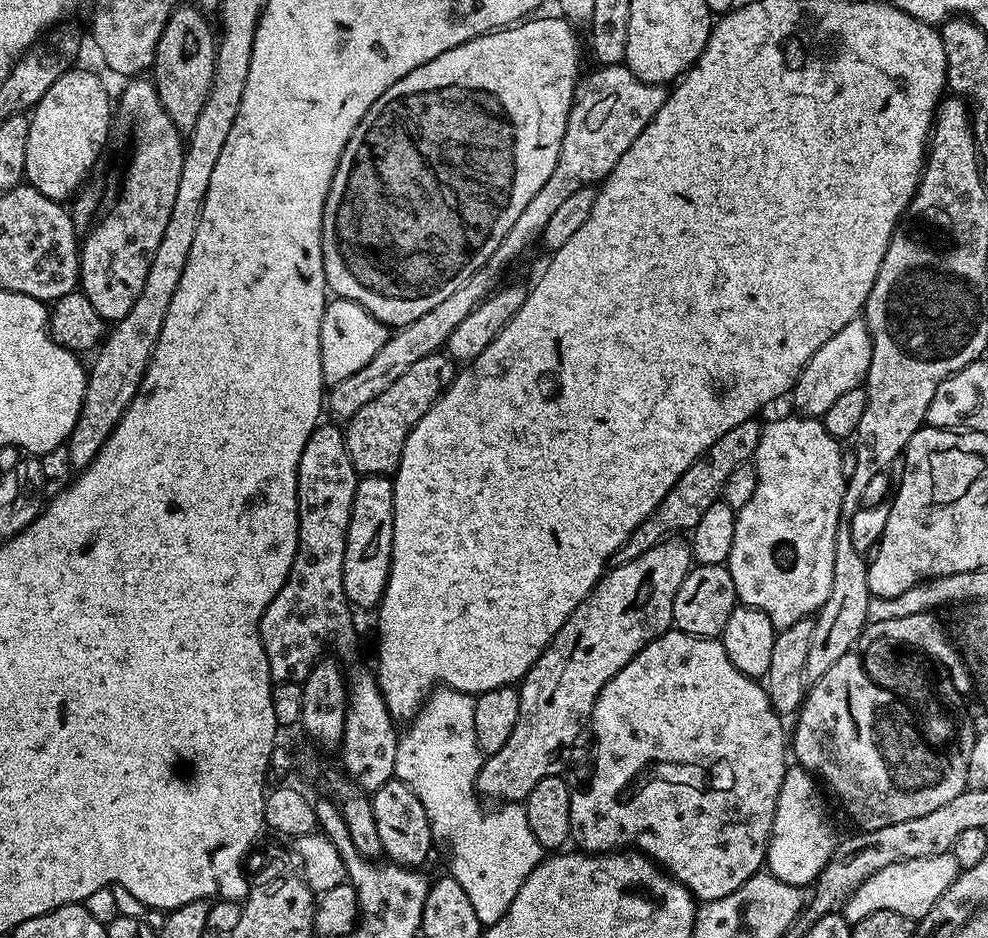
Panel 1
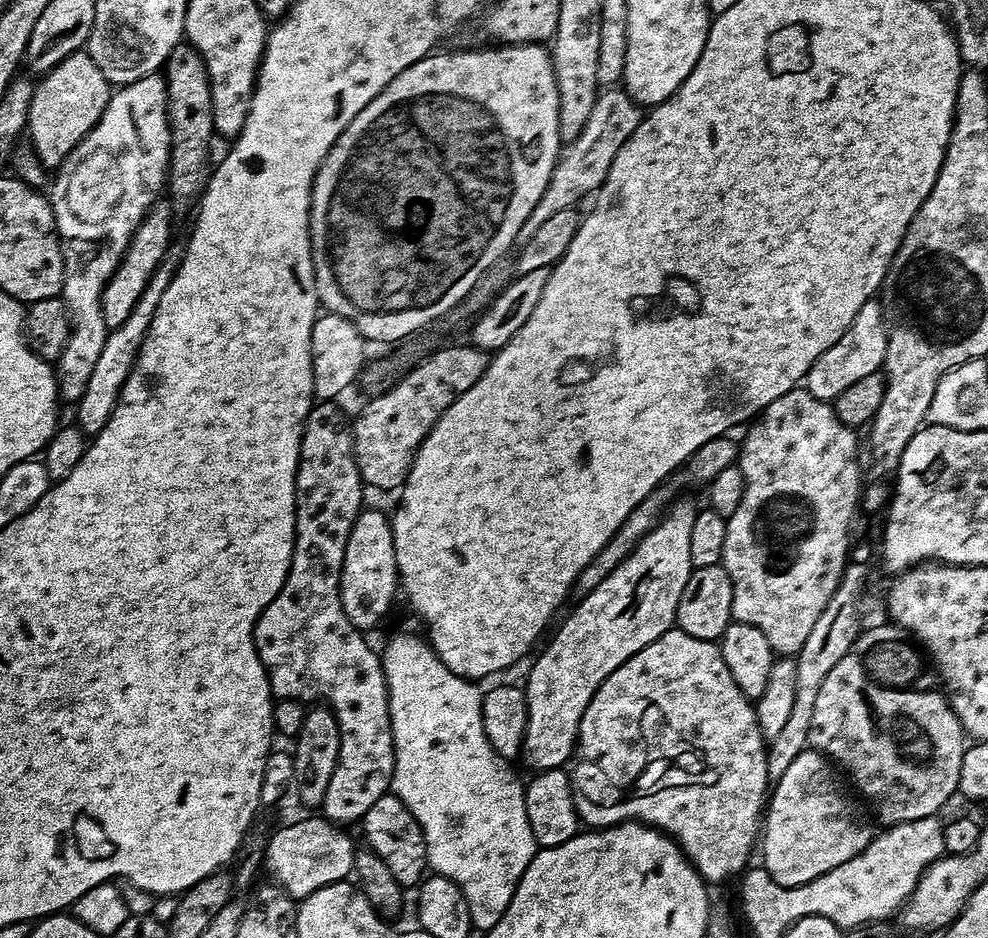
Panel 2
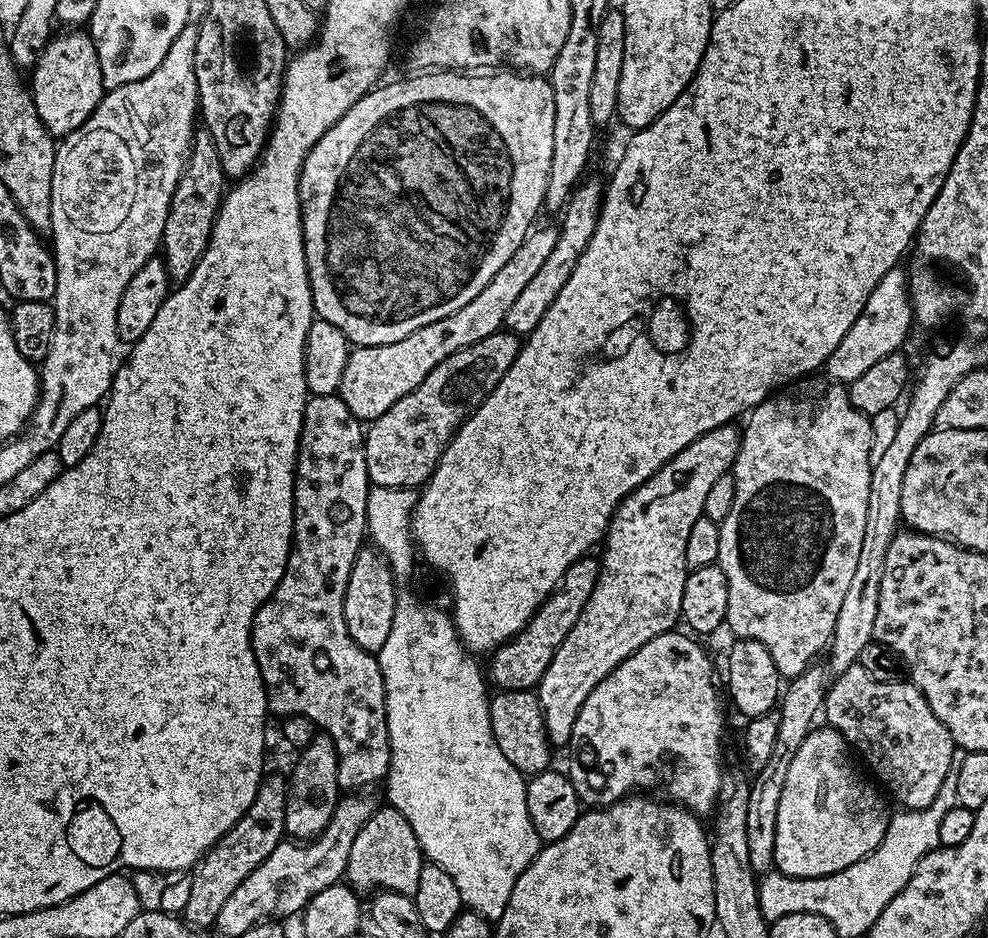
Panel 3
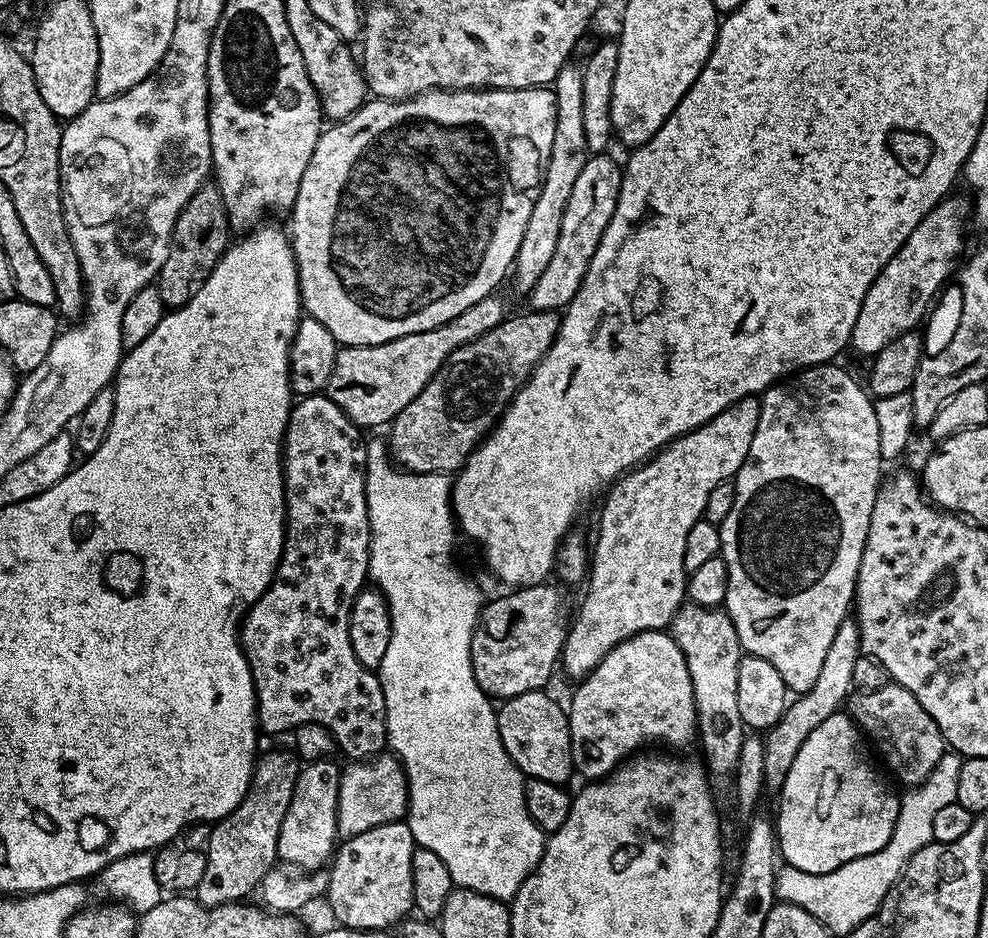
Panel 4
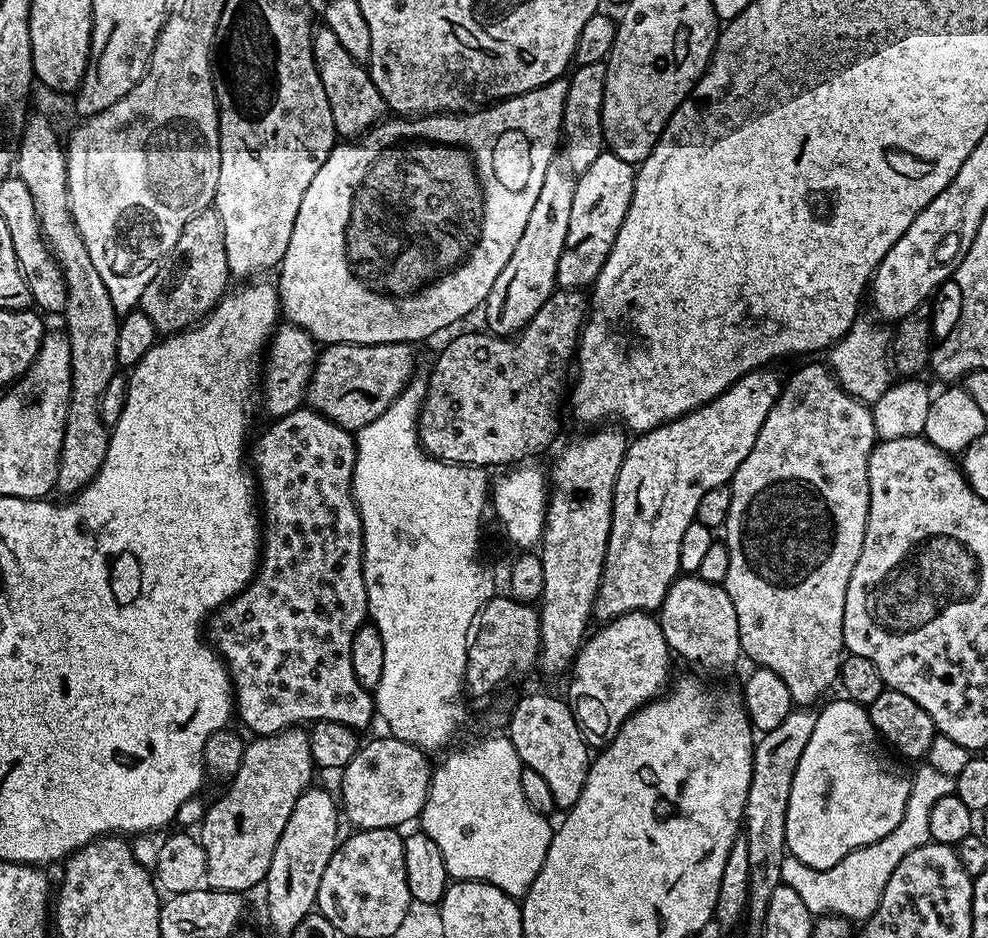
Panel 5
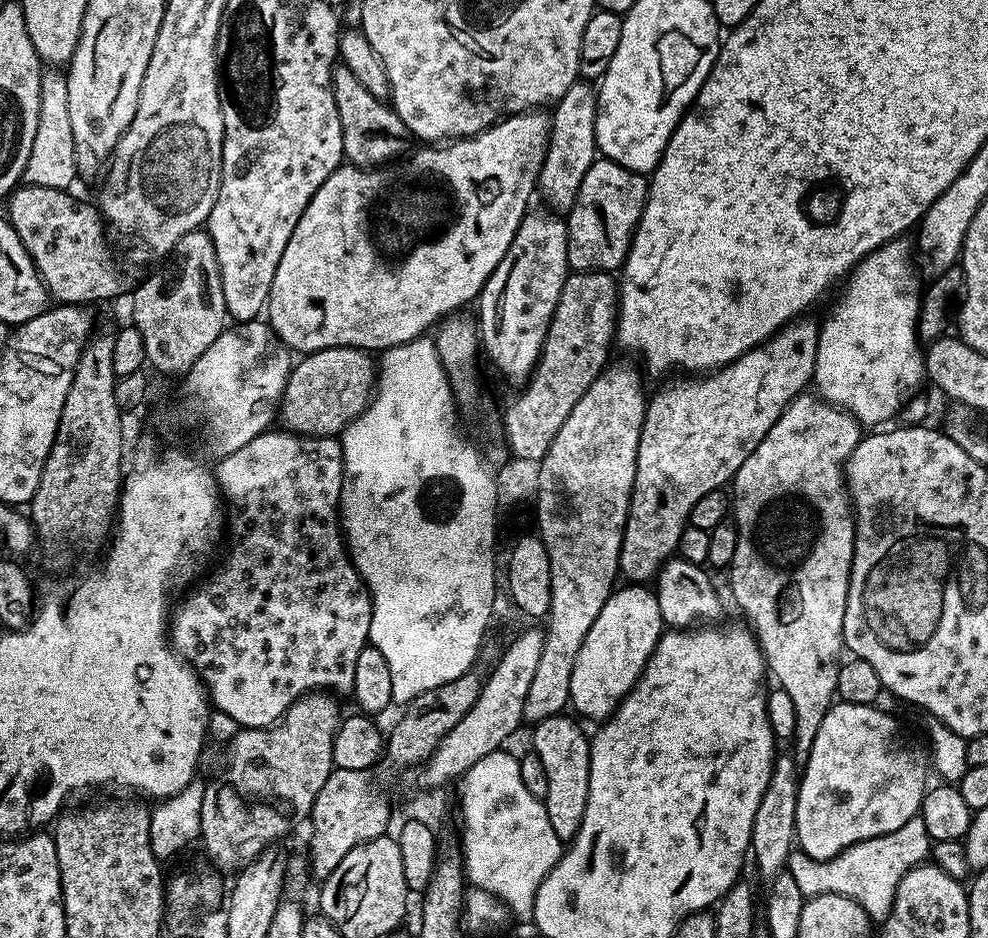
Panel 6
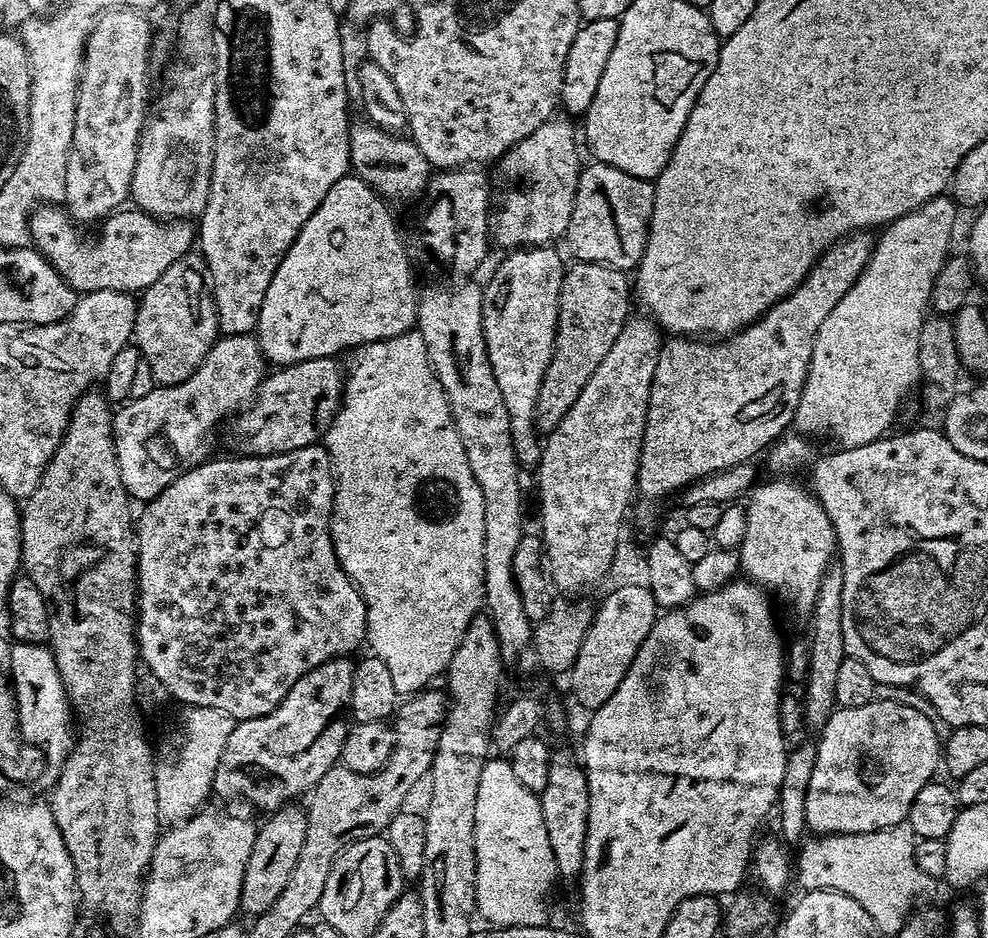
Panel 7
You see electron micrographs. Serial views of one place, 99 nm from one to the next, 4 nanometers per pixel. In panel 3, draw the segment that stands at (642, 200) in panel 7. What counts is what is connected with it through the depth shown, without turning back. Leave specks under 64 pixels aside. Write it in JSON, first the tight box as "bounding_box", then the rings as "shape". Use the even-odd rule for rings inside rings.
{"bounding_box":[503,178,605,334],"shape":[[[587,178],[581,179],[572,189],[572,196],[562,209],[564,221],[558,224],[554,250],[550,250],[550,255],[547,256],[546,263],[538,269],[538,274],[530,278],[530,283],[522,290],[522,294],[518,294],[510,310],[506,310],[503,327],[507,331],[527,334],[535,330],[538,322],[542,322],[542,314],[546,314],[550,302],[558,298],[558,290],[566,286],[566,278],[570,278],[578,258],[584,253],[594,234],[594,226],[600,217],[600,206],[604,202],[604,190],[605,185],[601,181],[599,184],[598,181]]]}

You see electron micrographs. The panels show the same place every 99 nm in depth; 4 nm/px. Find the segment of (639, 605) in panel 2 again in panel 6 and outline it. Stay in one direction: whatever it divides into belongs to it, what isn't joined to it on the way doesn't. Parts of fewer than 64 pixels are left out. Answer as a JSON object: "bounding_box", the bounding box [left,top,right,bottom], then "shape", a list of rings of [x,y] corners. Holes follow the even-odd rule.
{"bounding_box":[620,318,820,582],"shape":[[[797,318],[795,320],[789,320],[787,324],[784,325],[780,331],[774,333],[769,340],[764,341],[764,343],[760,344],[756,348],[752,348],[746,354],[742,354],[739,356],[734,362],[730,362],[729,364],[725,364],[724,367],[716,369],[715,372],[710,372],[707,374],[696,374],[691,378],[684,378],[688,380],[672,380],[668,385],[665,386],[661,392],[651,393],[650,399],[647,401],[645,410],[644,410],[644,421],[642,422],[642,438],[638,442],[638,462],[636,463],[636,473],[634,474],[634,486],[632,487],[632,497],[630,498],[630,510],[628,511],[628,521],[626,522],[626,526],[624,527],[624,537],[622,538],[622,550],[620,551],[620,576],[623,577],[625,581],[628,582],[648,582],[655,577],[656,573],[660,571],[660,567],[663,566],[668,559],[679,549],[680,546],[680,535],[682,534],[682,530],[688,524],[688,515],[690,514],[690,510],[694,510],[694,502],[698,502],[698,498],[702,498],[702,494],[710,494],[710,490],[714,490],[715,488],[724,488],[725,485],[731,481],[732,477],[736,475],[736,471],[738,470],[738,466],[742,466],[742,462],[746,462],[746,458],[750,458],[750,454],[754,454],[754,446],[758,446],[758,442],[762,442],[762,438],[766,438],[766,434],[770,434],[770,426],[774,426],[774,422],[778,422],[778,418],[782,414],[782,410],[786,410],[786,406],[793,400],[794,397],[801,395],[805,391],[804,388],[813,383],[812,375],[814,374],[814,366],[816,365],[816,355],[818,354],[818,346],[816,343],[818,342],[818,338],[820,337],[818,331],[817,321],[808,320],[809,318]]]}

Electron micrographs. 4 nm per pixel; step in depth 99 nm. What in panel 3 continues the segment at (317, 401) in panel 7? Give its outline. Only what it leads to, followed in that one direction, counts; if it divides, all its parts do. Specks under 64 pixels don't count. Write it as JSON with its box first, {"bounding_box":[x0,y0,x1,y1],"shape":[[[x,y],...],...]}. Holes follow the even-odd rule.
{"bounding_box":[339,227,557,422],"shape":[[[533,227],[528,237],[510,254],[510,262],[486,282],[484,289],[475,298],[470,298],[462,310],[454,310],[454,314],[446,314],[446,318],[438,318],[438,322],[430,322],[414,334],[402,338],[398,342],[379,344],[378,346],[356,346],[349,351],[346,370],[342,370],[342,382],[340,383],[339,395],[346,406],[350,406],[350,414],[354,414],[361,422],[371,422],[398,398],[410,394],[438,366],[438,362],[446,362],[450,354],[462,350],[466,346],[474,346],[474,342],[482,342],[482,338],[490,338],[490,334],[501,331],[504,325],[506,310],[522,294],[522,290],[530,283],[530,278],[538,274],[538,269],[546,263],[550,250],[554,250],[557,229]]]}

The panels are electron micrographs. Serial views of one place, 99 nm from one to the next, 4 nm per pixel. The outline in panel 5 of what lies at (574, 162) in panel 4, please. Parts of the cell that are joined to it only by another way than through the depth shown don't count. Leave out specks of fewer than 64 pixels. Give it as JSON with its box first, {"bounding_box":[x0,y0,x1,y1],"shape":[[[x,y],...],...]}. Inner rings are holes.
{"bounding_box":[482,159,577,336],"shape":[[[563,159],[553,160],[546,170],[546,178],[542,178],[542,190],[534,202],[526,230],[522,230],[522,238],[518,238],[518,246],[514,246],[510,262],[506,262],[506,266],[502,266],[502,274],[494,278],[494,286],[490,286],[488,299],[482,305],[482,313],[488,319],[487,331],[498,336],[515,336],[557,291],[558,258],[562,258],[562,246],[566,246],[576,181],[577,177]]]}

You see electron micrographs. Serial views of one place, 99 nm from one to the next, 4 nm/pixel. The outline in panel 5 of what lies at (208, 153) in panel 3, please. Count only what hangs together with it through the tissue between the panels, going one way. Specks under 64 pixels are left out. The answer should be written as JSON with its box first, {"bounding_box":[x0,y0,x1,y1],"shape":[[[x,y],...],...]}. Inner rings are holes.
{"bounding_box":[139,210,230,334],"shape":[[[215,210],[194,214],[186,222],[186,230],[178,234],[171,256],[158,274],[142,290],[139,311],[154,322],[157,333],[175,334],[200,323],[212,307],[229,291],[230,273],[226,262],[226,234],[222,234],[222,218]]]}

